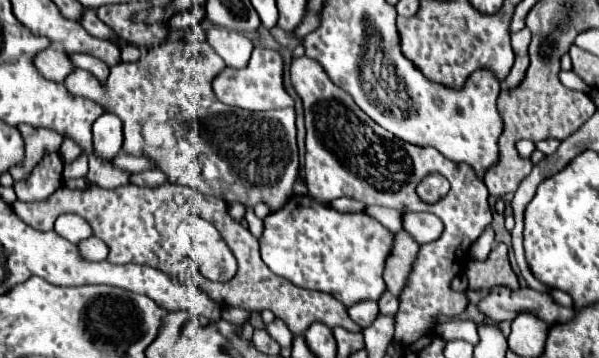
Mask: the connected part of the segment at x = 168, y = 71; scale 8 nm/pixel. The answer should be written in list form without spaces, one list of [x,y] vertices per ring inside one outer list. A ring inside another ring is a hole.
[[[172,41],[148,51],[134,63],[110,67],[106,87],[102,87],[90,71],[80,67],[66,77],[64,85],[70,93],[94,99],[104,109],[116,113],[124,121],[122,151],[148,157],[170,183],[190,185],[226,203],[242,203],[246,207],[264,203],[270,213],[274,213],[274,209],[282,209],[292,197],[300,167],[294,107],[250,113],[220,103],[212,93],[212,81],[222,69],[226,69],[224,59],[216,55],[208,43]],[[150,119],[176,129],[178,143],[174,149],[154,149],[142,141],[140,127],[150,123]]]

